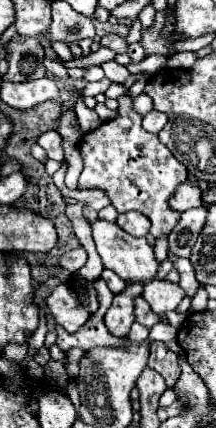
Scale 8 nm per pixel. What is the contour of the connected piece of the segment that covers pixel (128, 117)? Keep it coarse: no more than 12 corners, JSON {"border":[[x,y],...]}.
{"border":[[132,100],[80,138],[78,188],[142,212],[150,234],[182,216],[188,172]]}

